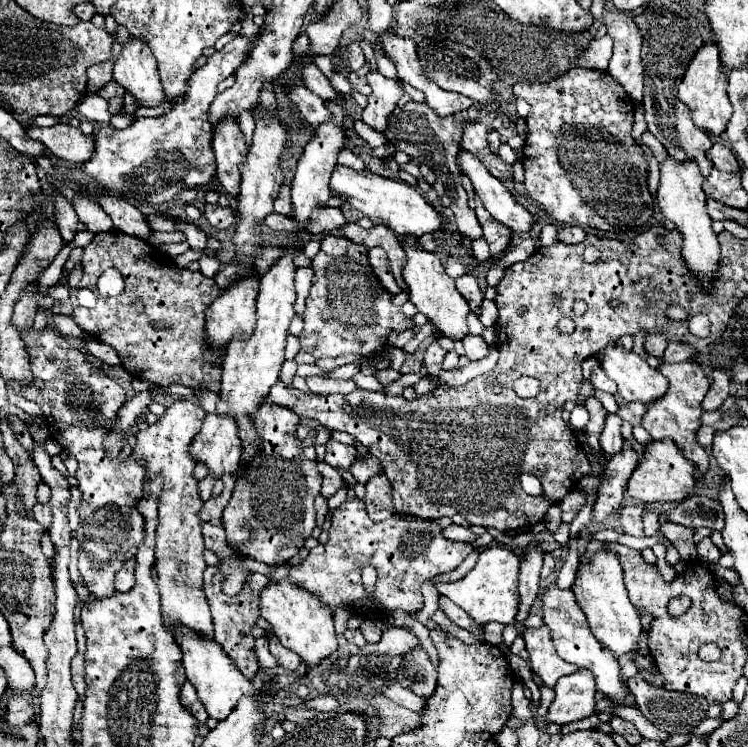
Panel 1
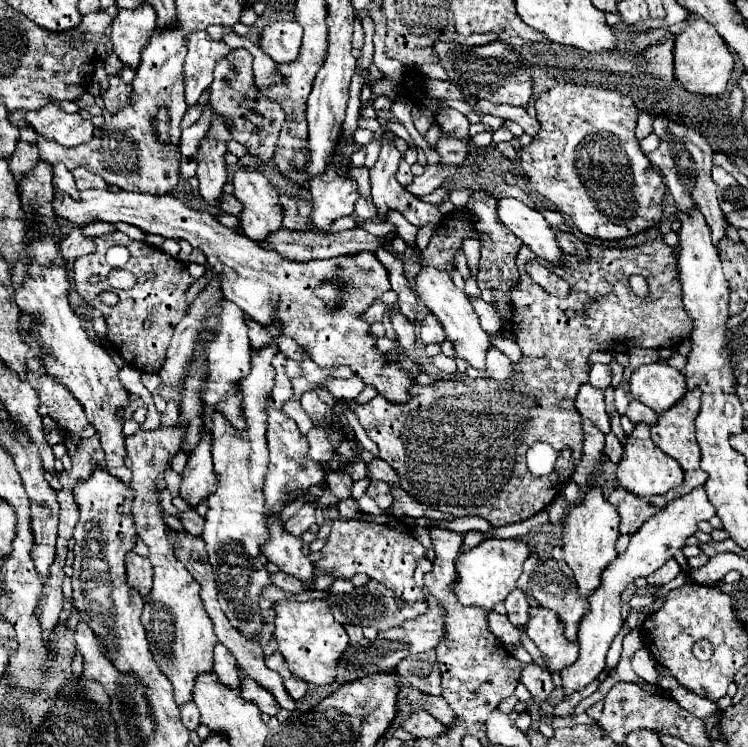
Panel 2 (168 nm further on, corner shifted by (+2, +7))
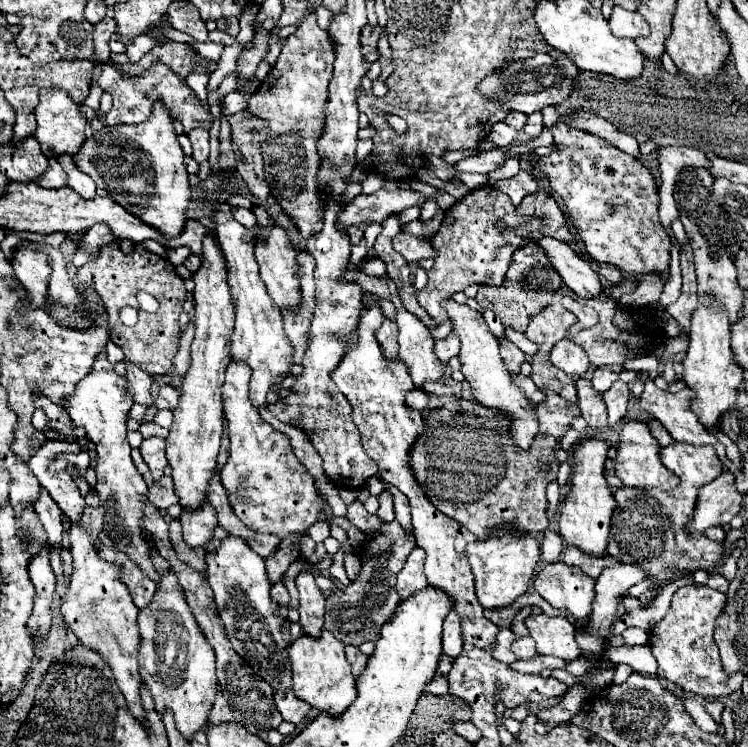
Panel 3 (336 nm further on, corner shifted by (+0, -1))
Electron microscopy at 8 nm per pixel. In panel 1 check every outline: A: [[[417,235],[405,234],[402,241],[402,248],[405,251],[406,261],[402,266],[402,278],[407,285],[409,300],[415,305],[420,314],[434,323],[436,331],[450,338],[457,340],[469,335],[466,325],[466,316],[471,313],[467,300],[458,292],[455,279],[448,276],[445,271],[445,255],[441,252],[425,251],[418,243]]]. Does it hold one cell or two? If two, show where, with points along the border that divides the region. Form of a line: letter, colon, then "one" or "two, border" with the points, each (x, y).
A: one

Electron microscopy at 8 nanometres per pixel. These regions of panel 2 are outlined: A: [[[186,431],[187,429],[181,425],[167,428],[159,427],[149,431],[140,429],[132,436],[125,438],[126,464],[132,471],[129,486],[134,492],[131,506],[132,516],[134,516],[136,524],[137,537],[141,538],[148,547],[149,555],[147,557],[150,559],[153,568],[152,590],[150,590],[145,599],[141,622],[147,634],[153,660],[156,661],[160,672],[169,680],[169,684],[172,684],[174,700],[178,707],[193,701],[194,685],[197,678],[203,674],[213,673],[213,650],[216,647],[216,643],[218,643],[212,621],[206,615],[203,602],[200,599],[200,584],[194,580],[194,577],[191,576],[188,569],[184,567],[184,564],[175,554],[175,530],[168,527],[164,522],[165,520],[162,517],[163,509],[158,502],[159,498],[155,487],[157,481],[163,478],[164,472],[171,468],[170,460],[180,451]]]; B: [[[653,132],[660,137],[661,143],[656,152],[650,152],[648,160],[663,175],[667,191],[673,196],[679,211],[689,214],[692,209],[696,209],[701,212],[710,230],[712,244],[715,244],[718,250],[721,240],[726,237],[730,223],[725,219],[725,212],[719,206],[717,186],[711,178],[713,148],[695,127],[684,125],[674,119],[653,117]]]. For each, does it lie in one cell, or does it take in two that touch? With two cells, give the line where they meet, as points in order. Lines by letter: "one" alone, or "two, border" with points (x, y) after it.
A: one
B: one

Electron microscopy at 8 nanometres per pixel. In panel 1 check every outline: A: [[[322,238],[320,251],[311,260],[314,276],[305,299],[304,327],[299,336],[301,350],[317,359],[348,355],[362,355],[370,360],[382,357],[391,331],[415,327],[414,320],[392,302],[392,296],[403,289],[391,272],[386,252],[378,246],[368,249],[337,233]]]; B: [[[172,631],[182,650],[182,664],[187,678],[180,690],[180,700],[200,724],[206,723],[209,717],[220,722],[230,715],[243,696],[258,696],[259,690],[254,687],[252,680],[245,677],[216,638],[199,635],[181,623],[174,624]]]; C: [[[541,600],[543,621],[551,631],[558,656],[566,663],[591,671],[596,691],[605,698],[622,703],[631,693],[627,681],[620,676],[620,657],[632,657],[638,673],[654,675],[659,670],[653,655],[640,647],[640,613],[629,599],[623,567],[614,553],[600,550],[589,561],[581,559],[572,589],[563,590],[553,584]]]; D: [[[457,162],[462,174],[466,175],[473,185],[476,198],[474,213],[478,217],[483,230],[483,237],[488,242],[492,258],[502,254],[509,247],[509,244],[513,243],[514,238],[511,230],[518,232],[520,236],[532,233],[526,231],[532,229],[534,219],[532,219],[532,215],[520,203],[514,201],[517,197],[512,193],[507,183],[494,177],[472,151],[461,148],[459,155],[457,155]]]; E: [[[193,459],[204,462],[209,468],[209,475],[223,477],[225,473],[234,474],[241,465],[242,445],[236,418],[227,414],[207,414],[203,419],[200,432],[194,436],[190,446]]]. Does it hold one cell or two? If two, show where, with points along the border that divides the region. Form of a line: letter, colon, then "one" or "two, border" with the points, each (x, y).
A: two, border (369, 249), (367, 254), (370, 268), (374, 276), (391, 296)
B: two, border (187, 679), (195, 688), (197, 698), (203, 704), (209, 716)
C: two, border (572, 589), (574, 598), (585, 616), (594, 637), (616, 659)
D: two, border (476, 199), (497, 220), (511, 229)
E: one

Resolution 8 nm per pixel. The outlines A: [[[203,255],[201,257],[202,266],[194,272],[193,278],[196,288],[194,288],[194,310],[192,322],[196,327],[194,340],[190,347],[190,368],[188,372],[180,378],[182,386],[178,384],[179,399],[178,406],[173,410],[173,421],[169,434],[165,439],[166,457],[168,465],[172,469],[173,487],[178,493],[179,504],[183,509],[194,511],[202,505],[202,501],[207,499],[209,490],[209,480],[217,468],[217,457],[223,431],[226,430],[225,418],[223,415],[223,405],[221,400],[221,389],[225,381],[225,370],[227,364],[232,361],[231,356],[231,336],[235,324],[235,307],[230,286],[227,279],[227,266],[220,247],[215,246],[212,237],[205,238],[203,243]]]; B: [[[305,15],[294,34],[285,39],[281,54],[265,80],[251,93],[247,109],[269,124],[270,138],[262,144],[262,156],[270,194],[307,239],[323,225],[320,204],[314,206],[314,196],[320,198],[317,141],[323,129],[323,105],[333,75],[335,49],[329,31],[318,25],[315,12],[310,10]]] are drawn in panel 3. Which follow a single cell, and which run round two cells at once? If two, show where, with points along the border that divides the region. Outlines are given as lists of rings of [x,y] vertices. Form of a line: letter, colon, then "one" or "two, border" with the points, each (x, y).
A: one
B: one

